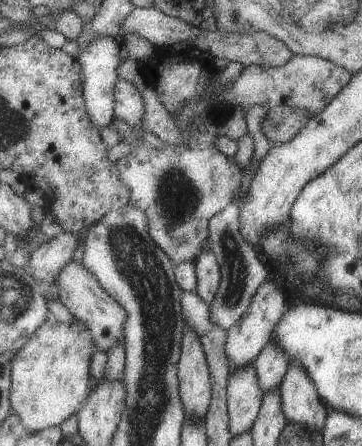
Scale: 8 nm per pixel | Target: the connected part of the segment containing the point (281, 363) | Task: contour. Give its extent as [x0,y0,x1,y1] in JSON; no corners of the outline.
[254,340,291,395]

